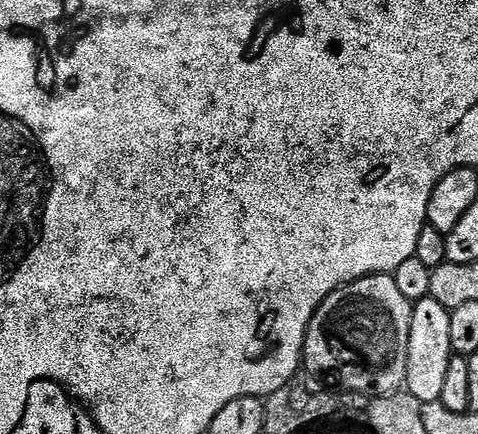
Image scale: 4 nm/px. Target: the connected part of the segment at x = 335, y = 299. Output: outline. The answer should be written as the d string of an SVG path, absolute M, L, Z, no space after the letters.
M392 274L368 275L332 291L309 322L305 334L304 370L334 388L342 387L345 393L367 394L370 397L397 394L405 387L407 377L407 341L411 337L412 312L413 304L403 297Z

